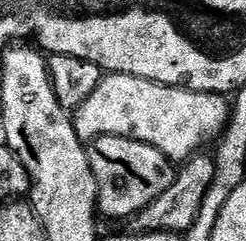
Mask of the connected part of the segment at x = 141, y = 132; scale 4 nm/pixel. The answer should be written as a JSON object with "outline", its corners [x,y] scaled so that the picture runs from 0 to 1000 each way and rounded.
{"outline":[[[443,303],[411,315],[398,361],[382,361],[366,411],[333,427],[301,461],[293,506],[317,544],[329,585],[370,593],[390,568],[463,560],[524,568],[549,585],[593,593],[610,610],[642,610],[659,643],[675,643],[703,676],[744,676],[768,651],[793,651],[817,631],[829,598],[874,589],[927,515],[935,419],[923,398],[886,386],[793,386],[724,353],[663,353],[610,328],[561,328],[545,311]]]}

